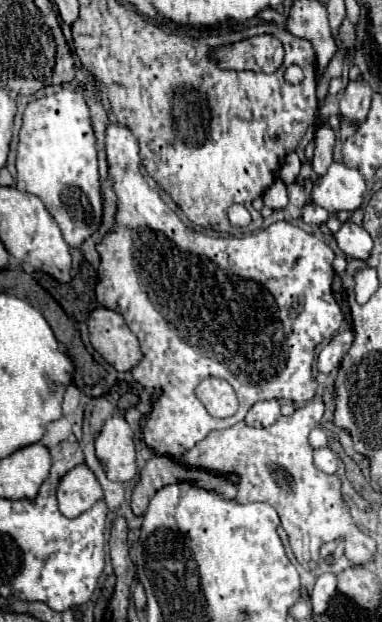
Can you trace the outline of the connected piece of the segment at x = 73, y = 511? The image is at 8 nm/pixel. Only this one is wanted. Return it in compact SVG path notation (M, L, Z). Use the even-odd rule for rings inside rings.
M81 463L79 467L73 467L59 483L57 487L57 501L59 511L65 517L77 517L91 509L95 501L103 497L103 489L99 481L95 479L93 471Z

